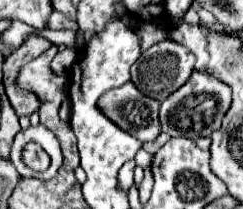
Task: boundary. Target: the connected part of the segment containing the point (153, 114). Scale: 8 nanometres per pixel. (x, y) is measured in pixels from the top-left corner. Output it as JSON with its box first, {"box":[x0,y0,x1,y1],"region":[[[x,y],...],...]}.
{"box":[97,81,159,141],"region":[[[129,81],[119,89],[107,91],[103,99],[97,101],[103,115],[117,123],[123,131],[129,131],[139,141],[153,141],[159,133],[159,101],[145,97]]]}

